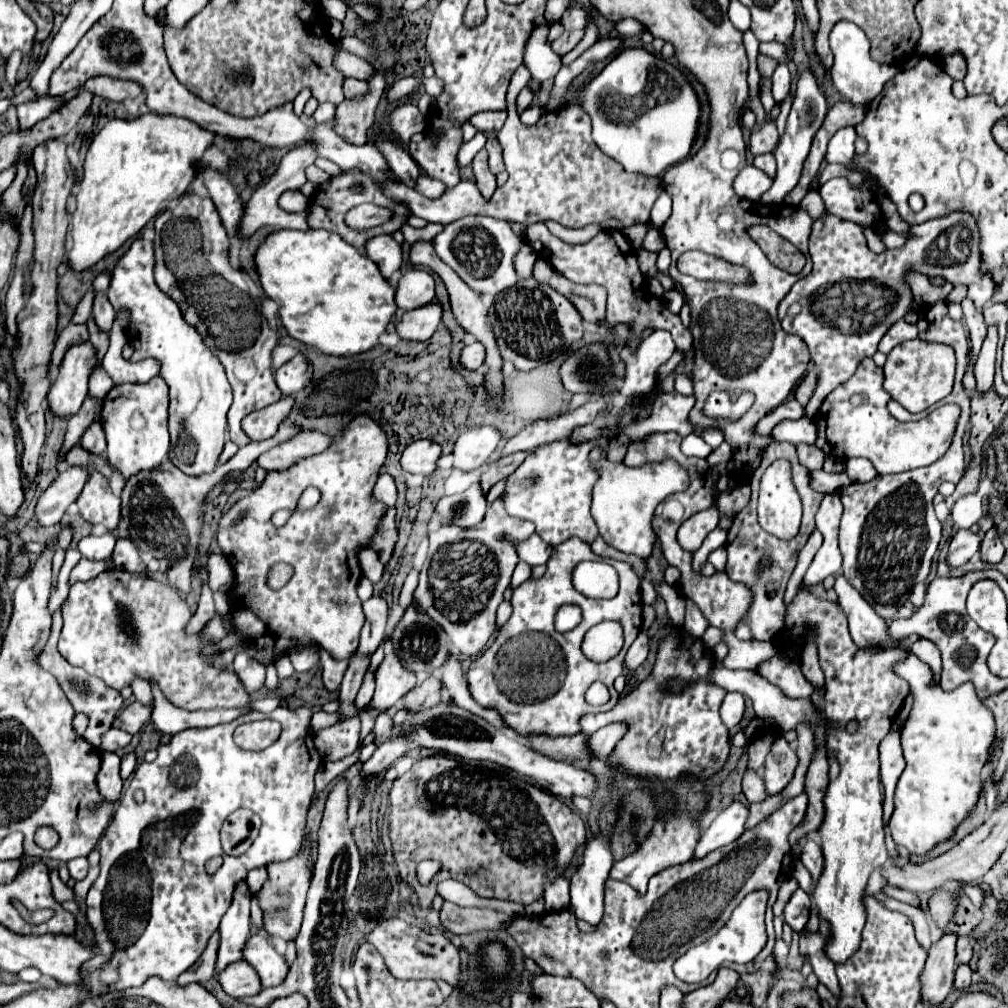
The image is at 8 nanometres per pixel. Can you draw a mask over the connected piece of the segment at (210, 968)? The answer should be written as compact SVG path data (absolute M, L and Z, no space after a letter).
M215 931L213 937L209 939L209 945L205 947L203 955L177 979L179 985L185 983L201 983L207 981L215 973L215 961L217 961L217 949L219 949L219 933Z

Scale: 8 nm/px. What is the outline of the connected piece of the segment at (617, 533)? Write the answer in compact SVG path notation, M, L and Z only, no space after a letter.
M593 449L591 461L597 465L601 477L593 487L591 515L599 527L601 537L615 549L623 553L633 553L639 557L649 557L655 543L655 533L651 529L651 517L655 507L671 493L685 491L689 487L689 475L677 461L665 459L661 463L649 463L641 467L625 467L623 463L609 463L607 453Z

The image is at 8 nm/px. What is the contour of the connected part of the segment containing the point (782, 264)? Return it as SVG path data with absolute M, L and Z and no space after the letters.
M753 225L751 229L747 229L747 233L763 249L767 259L775 267L789 271L789 273L801 273L801 269L805 267L805 255L799 249L795 249L793 245L789 245L783 237L773 233L769 227Z

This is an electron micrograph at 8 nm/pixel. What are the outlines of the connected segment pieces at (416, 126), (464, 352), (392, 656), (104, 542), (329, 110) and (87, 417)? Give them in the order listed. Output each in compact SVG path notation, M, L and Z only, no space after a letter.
M405 103L391 113L391 131L399 143L409 143L413 133L425 131L425 117L417 105Z
M479 341L469 343L469 345L465 345L465 347L461 349L459 363L461 363L465 369L475 371L475 369L479 369L479 367L483 365L483 361L485 361L485 349L483 349L483 345L481 345Z
M389 651L375 671L375 709L393 707L407 691L415 687L415 673L407 671L395 651Z
M111 533L105 535L87 535L79 541L79 551L85 559L93 559L93 561L103 561L107 557L111 557L115 547L115 537Z
M323 103L323 105L319 105L317 107L317 111L315 111L315 119L317 119L317 123L323 123L323 121L329 121L333 115L335 115L335 105L333 103Z
M89 397L83 401L81 409L69 419L69 425L67 425L67 433L65 433L65 439L63 439L63 449L71 449L73 445L79 443L81 435L85 433L85 429L97 421L97 415L99 415L99 405L101 405L101 399L95 399L95 397Z

